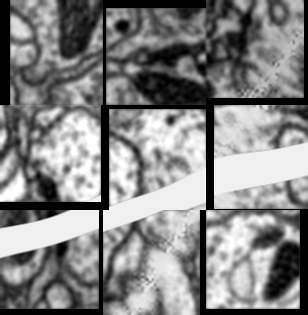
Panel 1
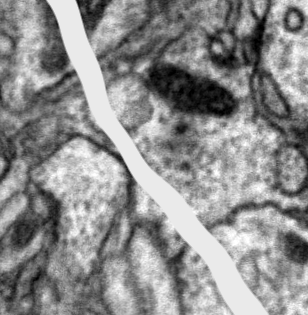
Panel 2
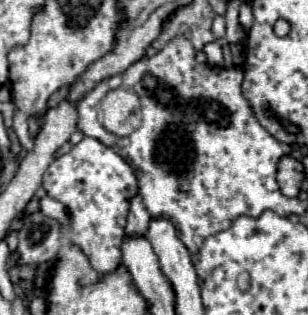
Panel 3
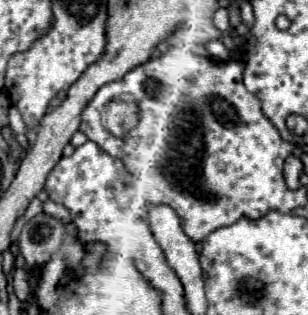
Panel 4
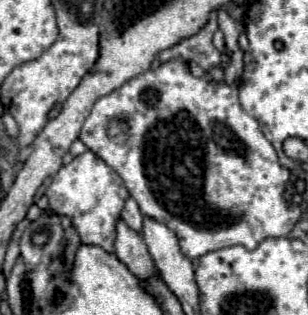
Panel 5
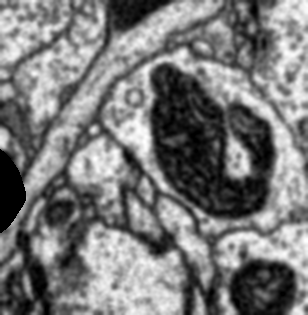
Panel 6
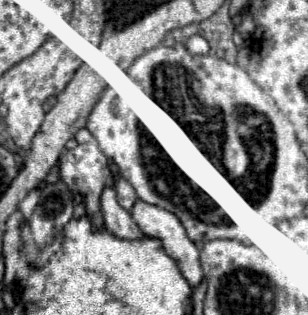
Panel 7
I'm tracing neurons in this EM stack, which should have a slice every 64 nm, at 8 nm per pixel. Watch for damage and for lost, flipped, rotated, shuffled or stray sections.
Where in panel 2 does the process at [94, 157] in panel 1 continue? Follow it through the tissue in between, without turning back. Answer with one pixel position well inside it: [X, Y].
[89, 186]

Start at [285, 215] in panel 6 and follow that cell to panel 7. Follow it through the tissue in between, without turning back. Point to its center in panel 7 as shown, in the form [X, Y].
[231, 149]

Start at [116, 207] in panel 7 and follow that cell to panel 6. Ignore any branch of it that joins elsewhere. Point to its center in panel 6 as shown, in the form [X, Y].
[141, 219]

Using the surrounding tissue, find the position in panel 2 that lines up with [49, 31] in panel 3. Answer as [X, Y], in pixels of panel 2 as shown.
[40, 30]

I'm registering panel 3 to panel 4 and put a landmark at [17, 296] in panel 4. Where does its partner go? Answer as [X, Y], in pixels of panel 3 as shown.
[18, 291]

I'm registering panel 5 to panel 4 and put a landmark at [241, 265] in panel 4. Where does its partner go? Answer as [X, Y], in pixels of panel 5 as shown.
[235, 287]

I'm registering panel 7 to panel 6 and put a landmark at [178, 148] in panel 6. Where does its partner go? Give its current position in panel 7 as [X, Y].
[160, 158]

